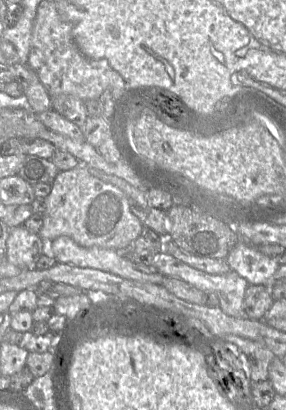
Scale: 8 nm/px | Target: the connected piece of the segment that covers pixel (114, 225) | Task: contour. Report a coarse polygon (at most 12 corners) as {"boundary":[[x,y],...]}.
{"boundary":[[59,172],[38,235],[120,250],[143,227],[124,192]]}

